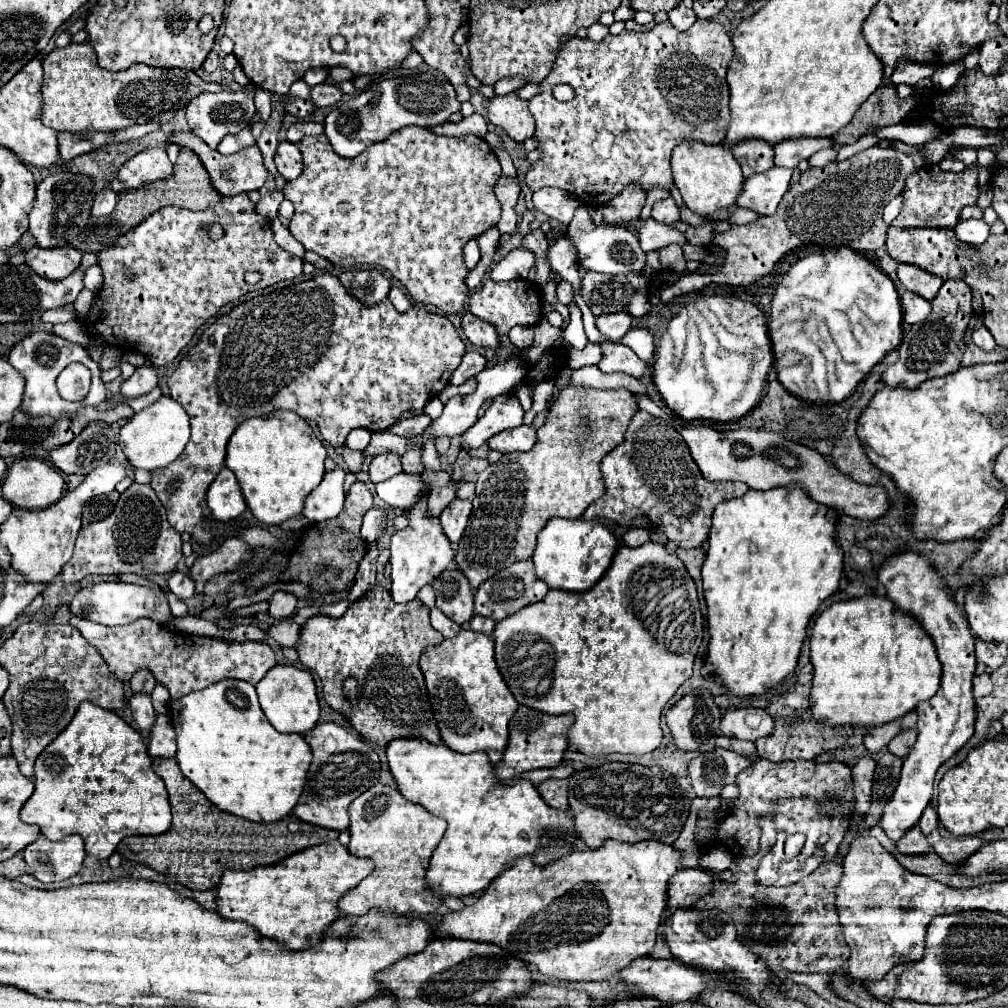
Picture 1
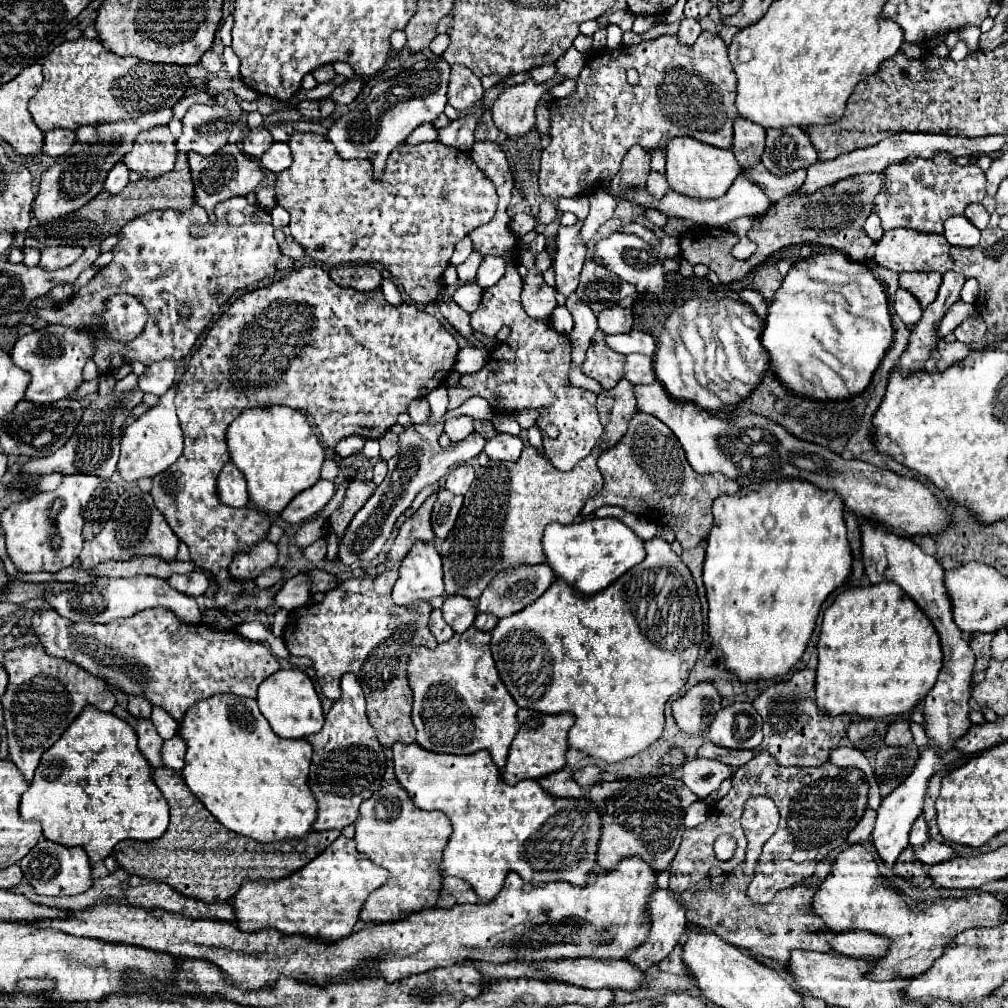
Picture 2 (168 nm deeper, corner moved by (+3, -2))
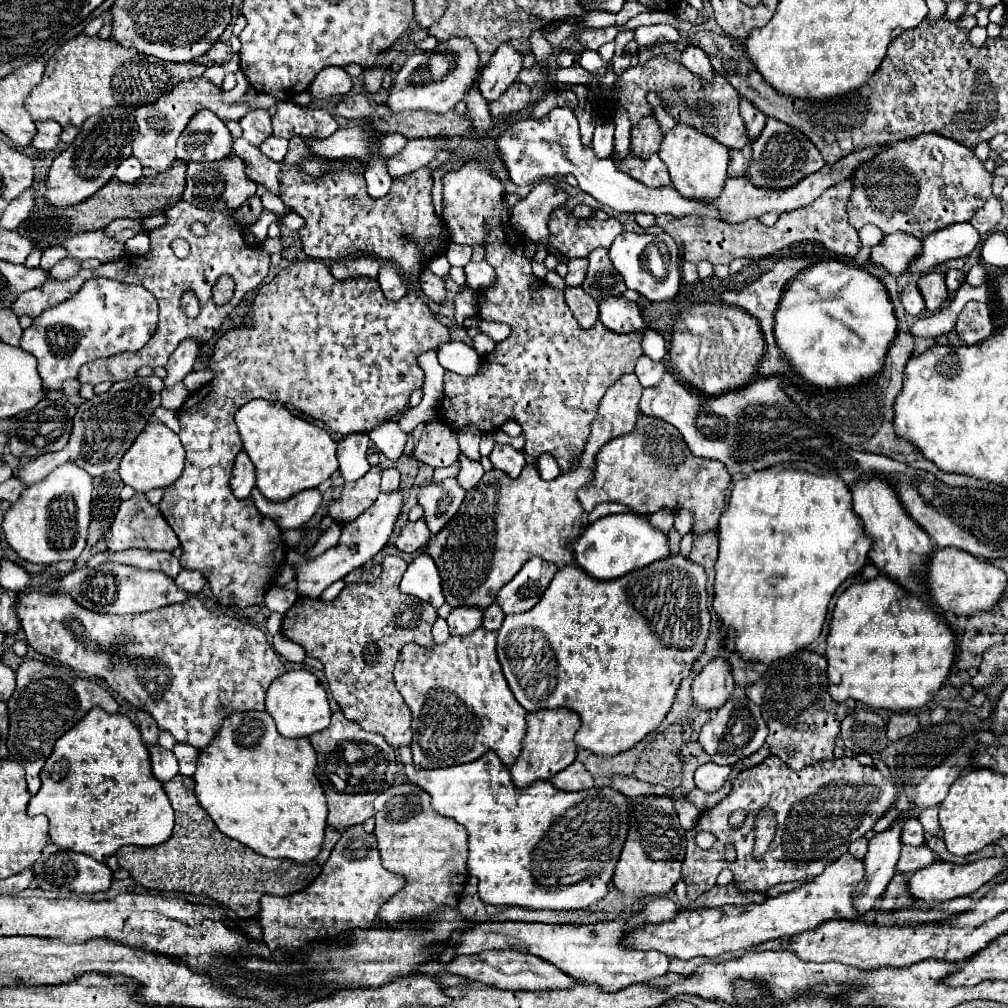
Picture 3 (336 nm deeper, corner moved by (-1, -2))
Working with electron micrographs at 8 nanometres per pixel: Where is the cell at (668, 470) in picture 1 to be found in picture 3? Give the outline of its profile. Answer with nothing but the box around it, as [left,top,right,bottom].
[580,415,732,535]

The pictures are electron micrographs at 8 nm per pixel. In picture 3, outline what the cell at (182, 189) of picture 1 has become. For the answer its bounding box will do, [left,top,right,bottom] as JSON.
[20,161,186,247]

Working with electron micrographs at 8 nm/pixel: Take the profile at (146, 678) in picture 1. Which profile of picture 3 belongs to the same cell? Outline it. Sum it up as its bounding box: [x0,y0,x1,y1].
[136,711,160,745]

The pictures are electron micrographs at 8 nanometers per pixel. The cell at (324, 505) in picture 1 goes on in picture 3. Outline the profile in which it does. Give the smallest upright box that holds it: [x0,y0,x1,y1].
[252,489,322,529]

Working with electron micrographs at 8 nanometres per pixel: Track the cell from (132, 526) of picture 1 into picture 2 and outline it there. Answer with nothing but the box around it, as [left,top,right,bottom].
[80,487,178,569]

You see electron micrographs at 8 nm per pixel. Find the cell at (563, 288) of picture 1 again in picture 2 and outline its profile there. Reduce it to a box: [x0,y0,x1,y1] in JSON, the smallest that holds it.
[554,223,586,297]

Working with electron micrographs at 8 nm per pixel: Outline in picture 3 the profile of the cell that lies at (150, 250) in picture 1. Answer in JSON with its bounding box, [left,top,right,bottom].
[12,201,270,385]

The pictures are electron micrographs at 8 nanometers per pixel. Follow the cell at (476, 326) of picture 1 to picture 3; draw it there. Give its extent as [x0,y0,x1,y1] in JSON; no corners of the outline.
[420,269,446,305]

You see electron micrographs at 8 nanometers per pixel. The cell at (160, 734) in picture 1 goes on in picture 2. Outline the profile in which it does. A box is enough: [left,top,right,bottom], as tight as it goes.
[162,735,186,773]

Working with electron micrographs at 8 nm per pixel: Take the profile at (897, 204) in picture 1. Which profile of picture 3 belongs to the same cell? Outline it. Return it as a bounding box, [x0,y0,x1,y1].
[858,225,884,247]

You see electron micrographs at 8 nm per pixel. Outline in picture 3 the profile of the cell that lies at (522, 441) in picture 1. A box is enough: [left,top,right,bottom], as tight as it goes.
[490,445,526,477]

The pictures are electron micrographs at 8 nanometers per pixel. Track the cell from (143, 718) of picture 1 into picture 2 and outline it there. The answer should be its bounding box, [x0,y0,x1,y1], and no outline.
[136,719,164,767]

